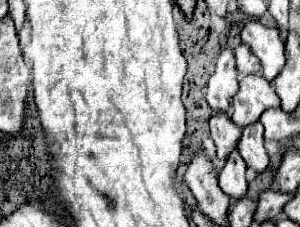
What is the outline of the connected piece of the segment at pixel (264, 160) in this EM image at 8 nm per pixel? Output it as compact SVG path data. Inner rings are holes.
M254 122L250 126L242 128L242 136L238 140L238 152L244 158L248 168L254 168L256 172L266 170L268 166L268 154L264 150L264 138L262 138L262 124Z

